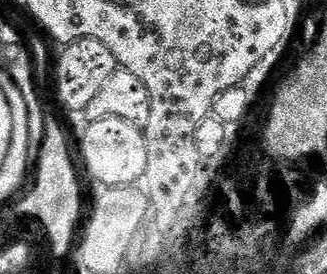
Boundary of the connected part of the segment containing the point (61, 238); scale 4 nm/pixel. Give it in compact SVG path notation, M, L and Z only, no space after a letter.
M59 125L46 126L45 137L39 140L39 155L35 160L35 175L32 177L31 187L20 199L27 211L33 212L33 216L41 216L41 220L49 224L49 232L53 232L57 248L61 248L61 253L68 257L79 232L77 219L81 216L81 184L77 181L77 172L73 169L72 158L69 157L69 144L65 141L65 132Z

